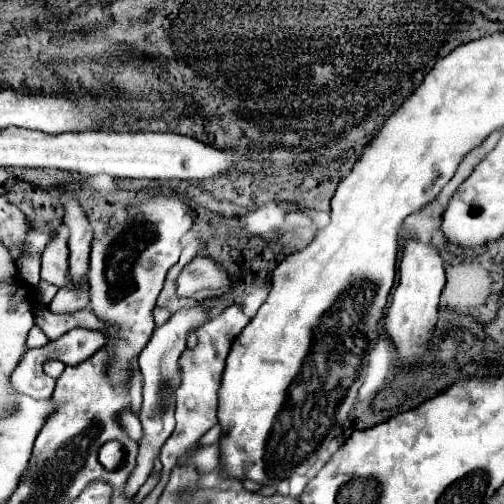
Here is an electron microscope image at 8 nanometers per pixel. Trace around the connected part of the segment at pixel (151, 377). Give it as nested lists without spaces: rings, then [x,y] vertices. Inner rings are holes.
[[[197,304],[195,308],[179,310],[177,314],[173,314],[169,318],[169,322],[165,322],[163,326],[159,326],[153,332],[151,340],[141,350],[139,368],[143,374],[143,406],[139,412],[139,420],[143,424],[143,438],[139,440],[137,466],[125,484],[125,496],[127,498],[133,498],[139,492],[139,488],[145,484],[145,480],[149,478],[149,474],[153,470],[153,460],[159,456],[161,446],[165,444],[165,440],[171,436],[171,432],[175,428],[175,390],[179,388],[179,364],[177,364],[177,360],[185,350],[187,332],[201,326],[205,316],[207,316],[207,308],[203,304]]]

